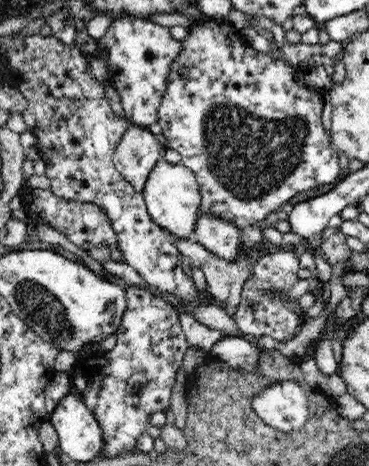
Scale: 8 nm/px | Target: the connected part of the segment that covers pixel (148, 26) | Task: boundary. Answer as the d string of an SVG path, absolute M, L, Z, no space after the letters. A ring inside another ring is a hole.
M122 16L113 20L104 36L95 40L88 35L85 21L72 23L76 28L75 44L87 60L94 60L96 52L104 50L106 67L112 75L109 81L114 84L120 95L125 118L132 125L148 128L157 122L158 108L162 104L162 96L168 88L170 66L182 52L182 41L172 37L170 27L162 26L150 20Z

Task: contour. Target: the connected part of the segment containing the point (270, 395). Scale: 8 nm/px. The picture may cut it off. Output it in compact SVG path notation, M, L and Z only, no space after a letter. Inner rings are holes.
M294 381L276 382L250 402L267 426L284 433L298 433L309 419L310 404L303 388Z

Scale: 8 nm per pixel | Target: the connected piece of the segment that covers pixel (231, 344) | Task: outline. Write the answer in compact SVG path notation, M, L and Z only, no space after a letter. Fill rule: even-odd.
M224 336L218 340L210 353L220 361L224 361L239 372L256 372L260 364L260 352L256 344L249 337Z

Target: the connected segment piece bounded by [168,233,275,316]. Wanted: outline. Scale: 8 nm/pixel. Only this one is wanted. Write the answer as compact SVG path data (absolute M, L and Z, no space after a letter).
M171 236L170 239L175 247L181 252L183 260L188 261L193 266L197 266L204 272L206 281L208 282L207 291L211 298L215 298L216 304L222 307L230 316L236 314L236 308L240 306L241 293L246 282L252 277L252 266L260 260L261 256L267 255L275 246L268 240L263 239L256 248L252 249L247 256L240 257L234 262L228 262L223 258L208 252L200 243L194 242L187 238Z

